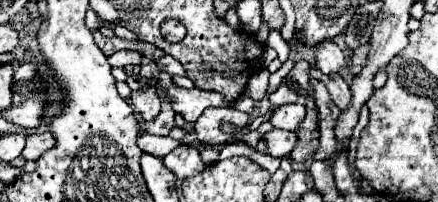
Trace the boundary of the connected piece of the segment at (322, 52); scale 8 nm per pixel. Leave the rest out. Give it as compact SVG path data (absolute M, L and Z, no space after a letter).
M325 40L315 46L315 62L323 74L333 74L333 72L339 72L347 66L343 52L331 40Z

